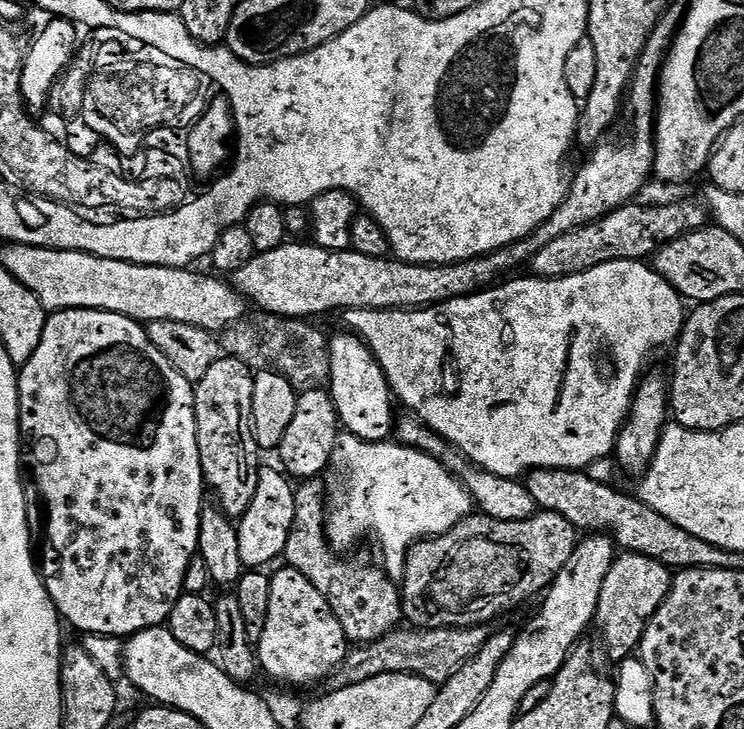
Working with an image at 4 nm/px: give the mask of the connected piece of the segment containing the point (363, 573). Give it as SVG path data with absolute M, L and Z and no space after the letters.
M304 482L295 489L296 509L283 559L287 567L298 570L328 600L338 618L344 636L353 645L369 644L397 631L404 620L402 592L379 563L355 564L333 550L326 531L326 488L320 482Z

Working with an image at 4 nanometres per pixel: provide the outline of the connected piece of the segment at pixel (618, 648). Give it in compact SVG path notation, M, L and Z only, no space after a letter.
M624 552L612 561L610 574L606 574L606 582L602 582L594 621L595 631L600 631L600 640L610 659L623 662L639 649L648 619L672 589L672 577L673 573L662 562L636 552Z

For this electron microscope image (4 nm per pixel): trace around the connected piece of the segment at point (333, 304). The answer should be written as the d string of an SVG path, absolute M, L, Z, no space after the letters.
M669 3L656 29L650 34L622 105L624 133L617 140L608 138L597 143L589 151L593 152L589 154L588 161L577 170L576 176L574 172L571 177L568 196L532 235L499 248L497 252L488 252L485 256L475 256L473 260L463 260L457 264L408 264L405 260L388 256L367 257L353 250L331 252L317 248L312 242L285 242L274 250L257 252L250 262L246 262L246 266L238 266L238 270L230 273L232 287L245 301L252 303L253 300L261 313L281 317L313 318L323 312L339 313L349 308L426 308L493 287L501 278L512 274L507 272L523 264L525 267L532 255L542 250L542 246L554 242L554 238L562 238L562 234L592 224L635 201L656 166L654 117L658 107L658 77L685 11L683 3Z

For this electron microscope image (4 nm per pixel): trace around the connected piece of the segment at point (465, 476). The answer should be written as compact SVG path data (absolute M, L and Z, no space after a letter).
M405 415L405 420L395 425L394 432L399 443L408 445L409 448L416 448L420 452L425 452L428 456L433 456L440 461L453 476L459 478L468 493L472 496L473 505L483 515L501 520L502 522L518 522L536 515L538 509L534 498L530 494L527 483L519 479L507 480L498 474L490 474L485 468L478 468L475 464L464 459L443 436L430 431L428 427L415 416Z

